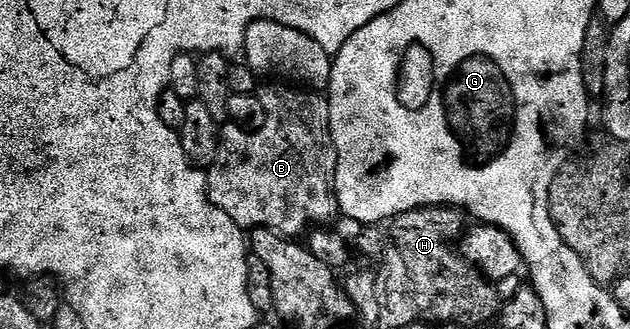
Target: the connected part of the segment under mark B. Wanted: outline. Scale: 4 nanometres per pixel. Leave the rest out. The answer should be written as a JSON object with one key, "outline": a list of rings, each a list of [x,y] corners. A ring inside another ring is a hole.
{"outline":[[[281,81],[270,83],[273,83],[270,87],[262,86],[259,91],[259,98],[265,110],[265,123],[263,126],[250,131],[236,125],[225,125],[220,128],[221,144],[219,145],[219,153],[215,157],[215,161],[207,169],[209,199],[215,206],[221,207],[223,213],[227,213],[227,217],[231,217],[231,221],[238,223],[242,229],[262,227],[268,231],[274,231],[276,235],[282,237],[301,237],[314,225],[329,225],[331,224],[329,222],[335,217],[338,218],[339,215],[337,197],[333,194],[335,152],[333,149],[333,138],[329,136],[329,101],[324,94],[318,93],[313,89],[302,89],[297,85],[286,85]]]}

